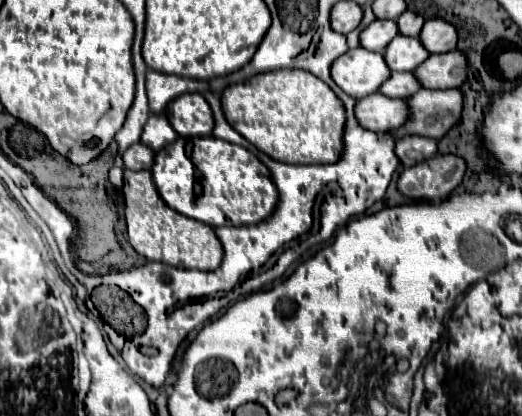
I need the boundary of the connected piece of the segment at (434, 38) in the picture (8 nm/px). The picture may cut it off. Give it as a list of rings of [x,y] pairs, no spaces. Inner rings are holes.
[[[436,17],[436,19],[430,19],[424,23],[420,39],[430,53],[446,53],[446,51],[456,49],[458,31],[446,19]]]

